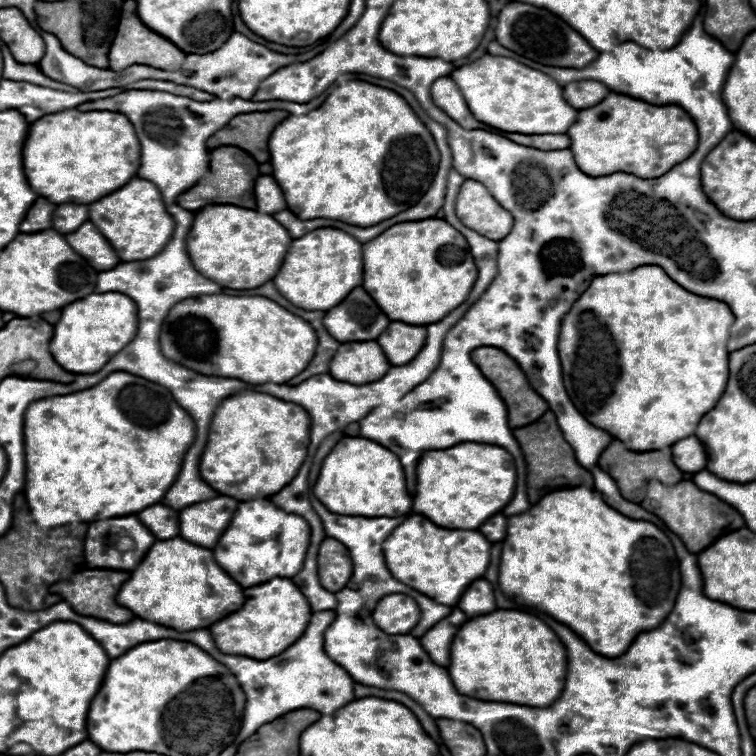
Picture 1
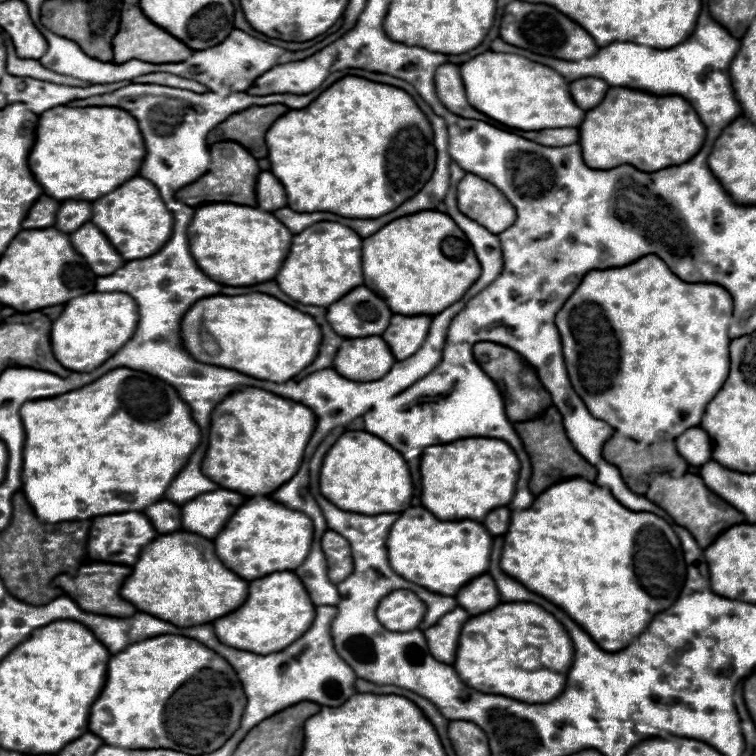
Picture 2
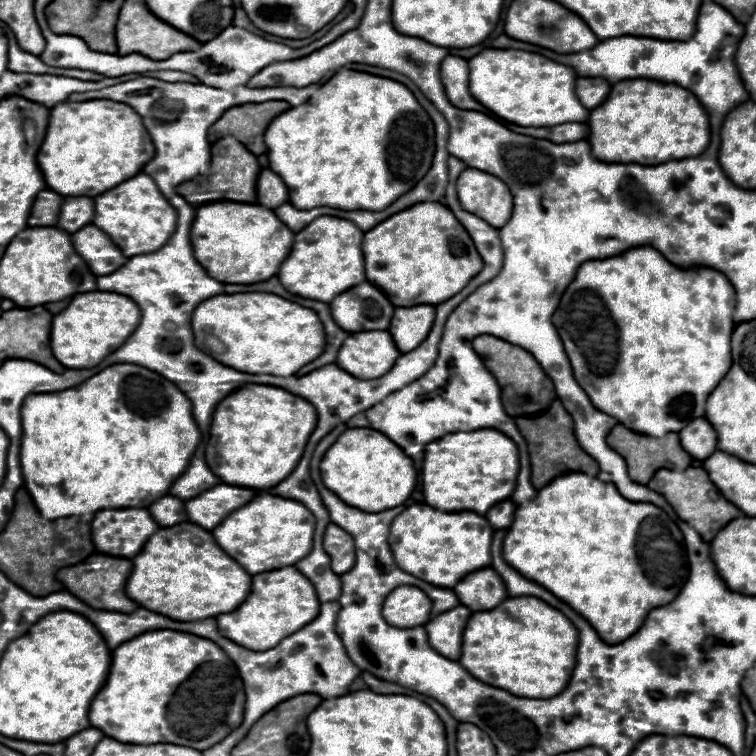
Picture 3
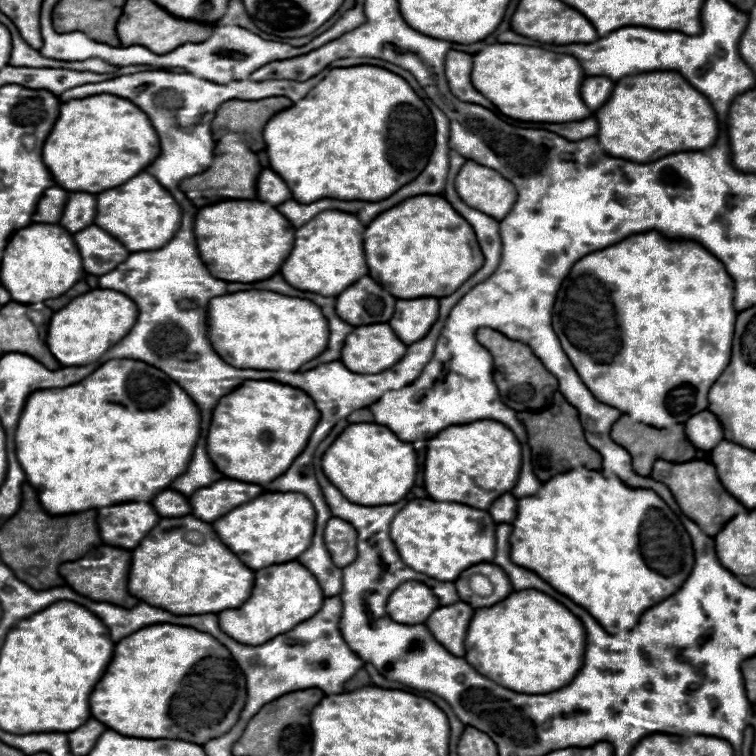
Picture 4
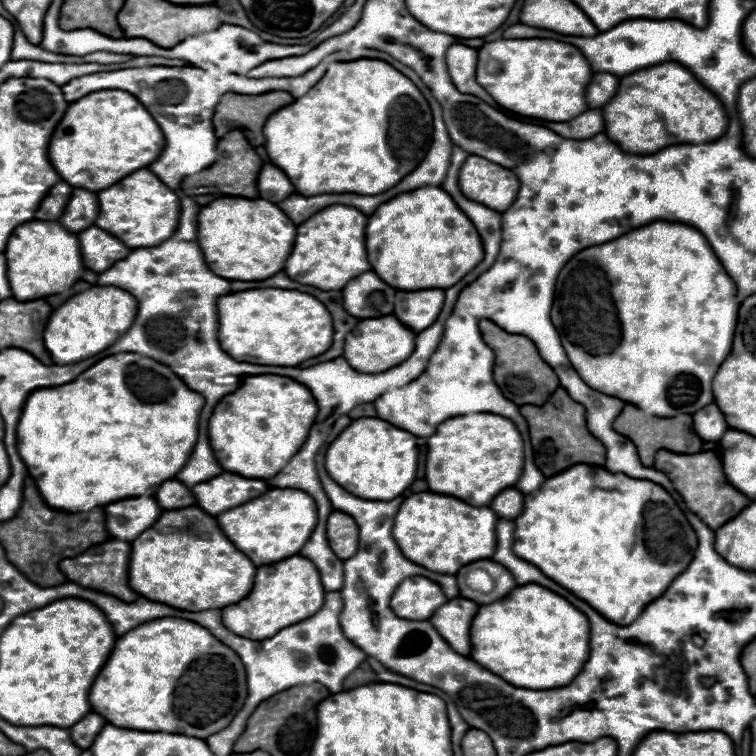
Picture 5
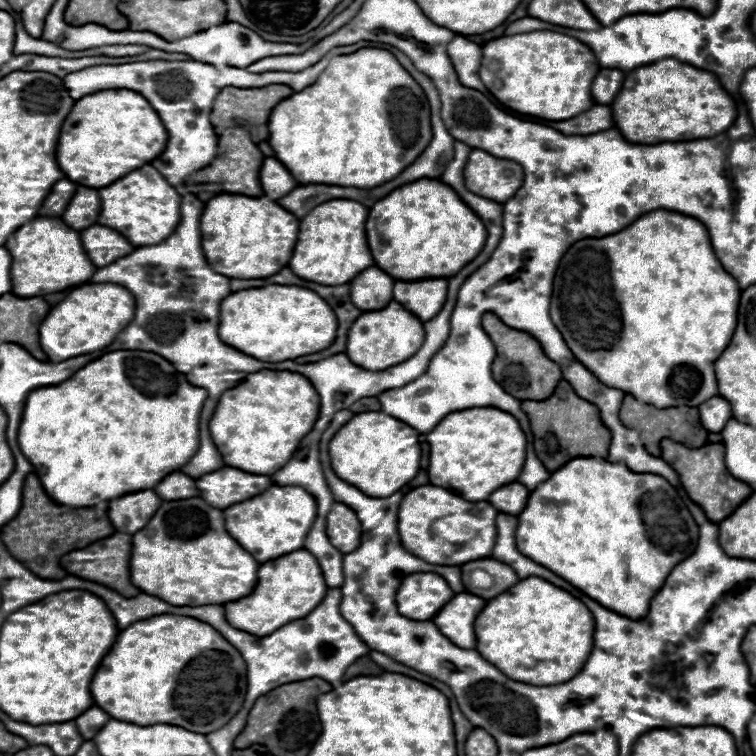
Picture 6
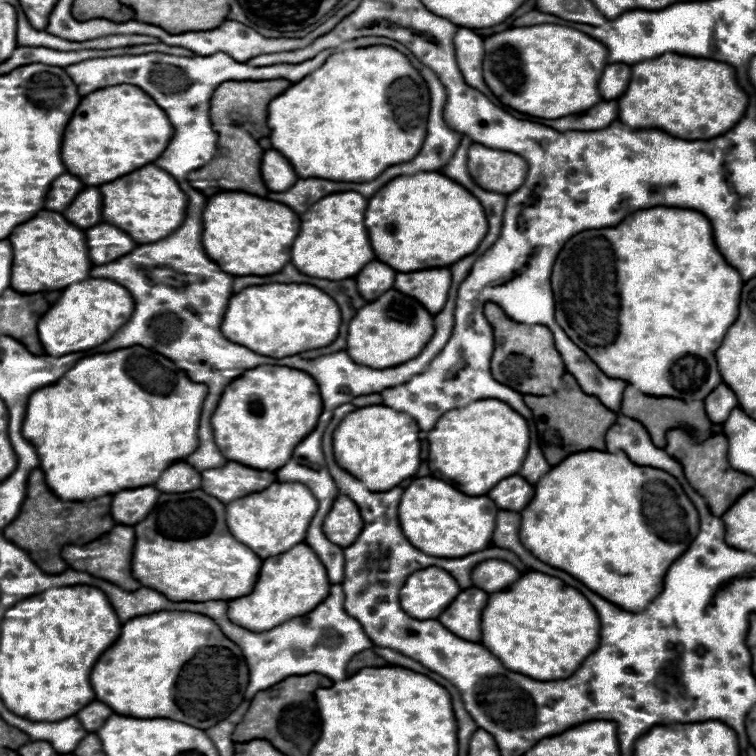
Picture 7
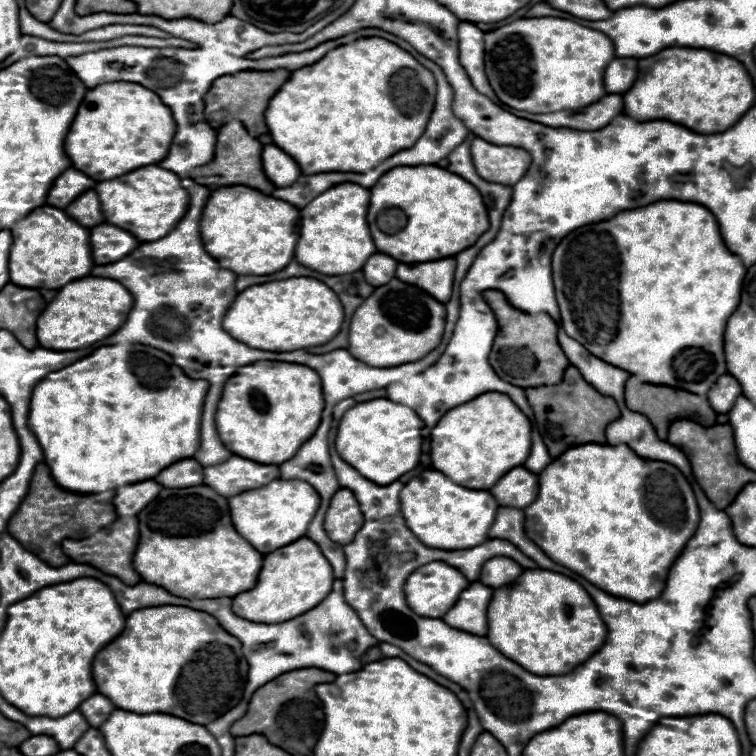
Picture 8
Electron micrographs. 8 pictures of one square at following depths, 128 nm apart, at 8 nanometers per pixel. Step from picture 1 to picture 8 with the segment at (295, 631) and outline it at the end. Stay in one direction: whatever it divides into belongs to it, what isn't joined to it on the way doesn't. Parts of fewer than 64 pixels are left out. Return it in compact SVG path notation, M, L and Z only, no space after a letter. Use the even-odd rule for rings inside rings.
M304 536L294 544L288 544L264 556L264 564L256 586L248 592L236 594L232 610L252 622L266 622L266 624L284 622L320 604L330 594L332 582L334 582L332 566L328 564L328 560L324 560L320 548L316 548L316 544L312 544L312 540Z

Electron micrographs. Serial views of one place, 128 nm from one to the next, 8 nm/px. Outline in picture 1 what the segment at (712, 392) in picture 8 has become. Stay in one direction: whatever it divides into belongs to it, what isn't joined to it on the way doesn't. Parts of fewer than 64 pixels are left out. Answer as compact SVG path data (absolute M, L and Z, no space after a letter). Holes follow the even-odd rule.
M688 436L672 444L672 460L682 472L700 472L706 468L708 456L704 444L696 436Z

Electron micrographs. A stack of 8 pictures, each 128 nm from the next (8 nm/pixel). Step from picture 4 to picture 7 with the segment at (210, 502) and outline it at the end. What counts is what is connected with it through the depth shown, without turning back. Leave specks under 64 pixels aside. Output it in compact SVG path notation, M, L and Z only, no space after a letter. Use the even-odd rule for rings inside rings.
M228 462L222 468L202 470L202 490L210 496L216 496L218 500L224 500L224 504L252 492L260 492L268 488L268 484L272 484L274 480L274 472L248 468L238 462Z

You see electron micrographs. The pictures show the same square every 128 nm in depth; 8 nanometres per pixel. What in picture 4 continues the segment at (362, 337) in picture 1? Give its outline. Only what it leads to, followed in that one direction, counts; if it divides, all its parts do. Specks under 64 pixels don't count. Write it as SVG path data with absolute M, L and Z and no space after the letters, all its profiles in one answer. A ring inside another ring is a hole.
M364 276L364 280L358 280L352 288L340 292L336 312L352 326L380 324L392 318L394 302L396 298L388 290L384 290L370 276Z

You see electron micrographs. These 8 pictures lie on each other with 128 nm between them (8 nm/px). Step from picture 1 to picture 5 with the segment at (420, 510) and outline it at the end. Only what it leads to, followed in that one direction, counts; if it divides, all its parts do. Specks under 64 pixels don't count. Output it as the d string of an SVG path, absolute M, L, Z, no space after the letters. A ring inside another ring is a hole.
M472 414L444 420L428 438L426 480L438 494L454 496L472 506L488 506L498 492L512 488L524 466L524 440L512 424L498 414ZM456 442L456 454L454 454Z

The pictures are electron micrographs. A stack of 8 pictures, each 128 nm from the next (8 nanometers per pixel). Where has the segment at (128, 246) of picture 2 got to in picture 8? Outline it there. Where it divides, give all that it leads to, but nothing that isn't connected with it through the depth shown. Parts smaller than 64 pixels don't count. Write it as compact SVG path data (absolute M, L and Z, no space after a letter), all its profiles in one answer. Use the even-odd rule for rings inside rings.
M144 166L120 178L98 182L96 194L102 204L104 220L134 234L140 242L152 242L164 238L188 210L188 192L182 188L180 178L160 166Z

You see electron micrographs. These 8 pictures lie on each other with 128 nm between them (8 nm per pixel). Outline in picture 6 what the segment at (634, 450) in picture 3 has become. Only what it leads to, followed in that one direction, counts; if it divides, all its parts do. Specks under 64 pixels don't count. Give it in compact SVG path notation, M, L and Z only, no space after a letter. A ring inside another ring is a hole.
M626 394L622 408L620 408L620 420L622 420L624 426L638 430L638 434L642 436L642 440L646 444L646 450L654 456L660 456L660 440L662 438L672 438L676 442L686 440L686 444L690 448L698 448L698 446L704 446L708 442L708 430L700 424L698 408L688 408L688 406L656 408L656 406L650 406L650 410L648 410L648 404L638 402L632 394Z

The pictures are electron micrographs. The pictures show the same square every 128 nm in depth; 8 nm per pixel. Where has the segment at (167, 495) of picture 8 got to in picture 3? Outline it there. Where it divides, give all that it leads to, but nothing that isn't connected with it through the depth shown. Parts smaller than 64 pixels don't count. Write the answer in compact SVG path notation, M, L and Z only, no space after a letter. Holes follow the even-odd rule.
M180 522L168 528L158 528L148 538L138 556L132 558L132 562L134 568L126 584L128 596L132 596L132 600L136 600L140 606L160 612L164 616L172 616L174 620L202 620L204 616L232 612L248 598L252 586L252 576L214 542L214 536L210 532L204 532L204 528L192 522Z

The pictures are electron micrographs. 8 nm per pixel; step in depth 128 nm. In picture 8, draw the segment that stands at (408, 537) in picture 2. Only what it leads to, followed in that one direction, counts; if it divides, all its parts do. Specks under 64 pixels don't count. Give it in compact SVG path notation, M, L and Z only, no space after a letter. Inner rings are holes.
M426 470L412 478L400 492L402 516L416 538L434 548L464 550L482 544L488 538L488 528L496 516L498 502L488 490L462 488L438 470Z

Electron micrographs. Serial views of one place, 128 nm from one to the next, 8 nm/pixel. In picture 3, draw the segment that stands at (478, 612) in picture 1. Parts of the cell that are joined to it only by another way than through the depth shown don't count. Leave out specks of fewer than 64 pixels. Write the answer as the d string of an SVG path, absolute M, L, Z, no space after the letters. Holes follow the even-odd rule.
M492 568L470 572L464 580L460 580L460 584L454 586L454 592L460 604L468 606L472 612L496 608L508 598L508 590L504 588L500 574Z

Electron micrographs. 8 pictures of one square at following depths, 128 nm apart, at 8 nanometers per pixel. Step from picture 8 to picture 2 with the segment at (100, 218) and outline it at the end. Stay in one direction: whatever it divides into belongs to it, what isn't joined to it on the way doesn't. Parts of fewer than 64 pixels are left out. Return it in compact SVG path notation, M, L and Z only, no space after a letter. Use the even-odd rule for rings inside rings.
M68 200L62 202L58 212L56 212L56 228L60 232L72 234L76 232L82 224L90 222L92 218L92 202L84 202L84 200Z

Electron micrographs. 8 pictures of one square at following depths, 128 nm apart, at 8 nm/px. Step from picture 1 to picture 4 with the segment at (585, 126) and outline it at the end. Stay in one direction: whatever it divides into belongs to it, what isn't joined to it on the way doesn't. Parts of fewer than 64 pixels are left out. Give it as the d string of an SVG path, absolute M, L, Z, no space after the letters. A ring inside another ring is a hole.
M668 72L668 74L670 74L670 76L666 76L666 78L640 78L642 74L638 74L638 76L620 78L620 80L616 82L614 92L612 92L612 96L608 98L608 102L606 102L600 110L596 110L596 120L600 120L600 128L598 128L596 138L598 138L598 142L600 142L600 146L604 148L606 154L616 156L616 158L626 158L626 160L632 160L632 162L652 162L652 160L658 160L658 158L662 158L662 156L674 154L674 152L682 152L682 150L704 150L704 148L708 148L708 146L714 144L714 140L718 138L718 118L716 118L716 112L714 112L712 104L708 102L708 98L706 98L704 94L700 94L694 86L690 86L688 80L682 78L678 72Z

